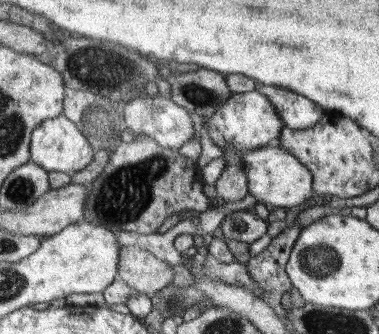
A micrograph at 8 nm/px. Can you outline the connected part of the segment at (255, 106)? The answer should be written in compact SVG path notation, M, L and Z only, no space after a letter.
M257 91L233 93L231 99L225 101L225 104L221 105L213 115L196 118L196 120L198 124L195 128L195 138L201 134L200 120L203 120L211 140L221 150L225 150L227 144L231 144L235 152L241 152L241 150L250 152L259 147L275 145L277 140L280 140L281 128L285 127L285 122L277 114L269 98Z

